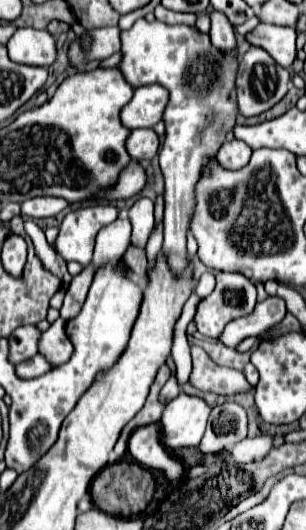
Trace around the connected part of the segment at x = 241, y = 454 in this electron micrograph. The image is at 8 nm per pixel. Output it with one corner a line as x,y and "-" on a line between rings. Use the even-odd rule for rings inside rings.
264,434
264,436
256,436
256,438
244,438
236,446
232,446
230,456
236,462
246,464
246,462
256,462
256,460
264,458
272,448
274,448
274,436

